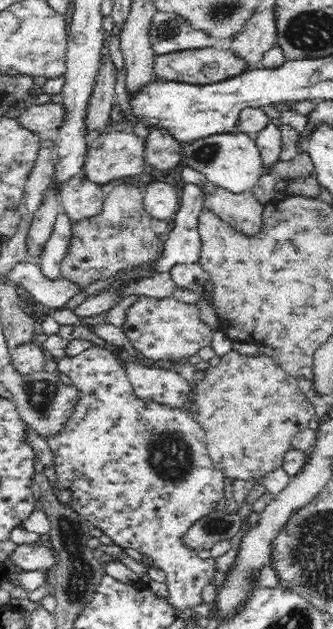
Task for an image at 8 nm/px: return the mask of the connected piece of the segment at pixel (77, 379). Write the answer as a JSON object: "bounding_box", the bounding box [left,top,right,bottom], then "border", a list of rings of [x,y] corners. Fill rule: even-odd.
{"bounding_box":[47,343,224,612],"border":[[[91,343],[85,351],[81,351],[79,355],[74,357],[65,356],[56,360],[58,370],[57,372],[62,374],[66,379],[75,383],[81,390],[83,390],[83,399],[79,401],[69,425],[67,425],[67,431],[61,433],[61,436],[47,441],[50,449],[53,451],[55,460],[54,470],[57,472],[57,478],[59,478],[59,501],[65,506],[75,509],[79,512],[83,518],[91,522],[93,526],[98,527],[113,539],[117,545],[127,548],[131,547],[139,551],[139,553],[147,556],[151,556],[155,560],[155,567],[161,568],[166,575],[167,584],[167,605],[173,612],[175,611],[187,611],[202,603],[201,593],[203,588],[209,584],[213,573],[215,572],[215,561],[209,559],[209,561],[203,561],[196,556],[196,552],[187,549],[181,543],[178,538],[196,519],[203,517],[204,513],[215,509],[217,502],[224,497],[223,496],[223,477],[224,475],[215,469],[213,462],[208,455],[208,446],[206,443],[204,431],[191,419],[190,412],[184,409],[169,409],[157,405],[156,403],[141,401],[136,398],[136,395],[131,390],[131,385],[126,373],[126,369],[123,369],[119,364],[117,357],[110,351],[108,343]]]}

